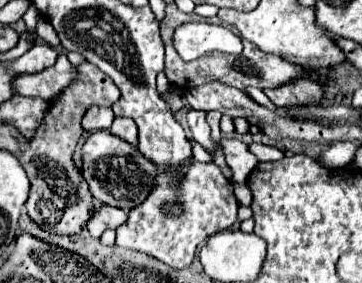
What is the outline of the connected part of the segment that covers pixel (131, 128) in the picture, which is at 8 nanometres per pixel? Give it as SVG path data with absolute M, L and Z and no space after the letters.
M115 117L111 131L113 131L113 135L117 135L129 143L137 143L137 125L129 117Z

